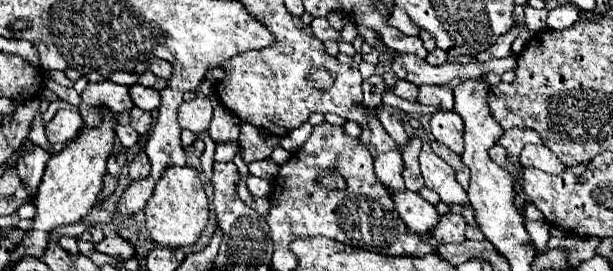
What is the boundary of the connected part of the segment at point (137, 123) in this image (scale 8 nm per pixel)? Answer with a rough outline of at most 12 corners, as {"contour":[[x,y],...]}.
{"contour":[[131,109],[131,127],[147,135],[153,123],[149,111]]}

